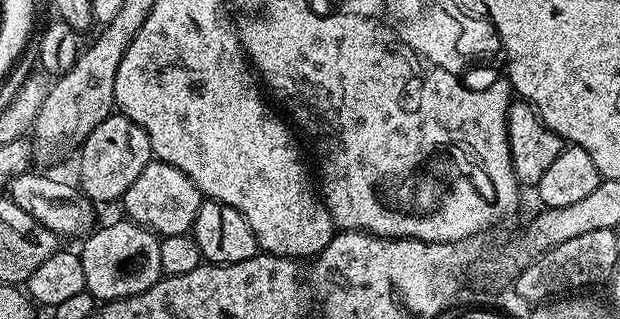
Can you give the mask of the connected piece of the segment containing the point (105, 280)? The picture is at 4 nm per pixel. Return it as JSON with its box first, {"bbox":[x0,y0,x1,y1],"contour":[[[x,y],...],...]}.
{"bbox":[79,221,163,301],"contour":[[[124,221],[125,223],[109,223],[106,227],[98,226],[96,230],[84,236],[85,244],[79,247],[79,254],[83,261],[83,277],[85,278],[85,290],[93,294],[98,301],[108,301],[119,297],[131,297],[135,293],[143,293],[143,289],[151,289],[163,278],[163,272],[159,265],[159,245],[161,239],[153,231],[146,227],[140,227],[138,223]]]}

